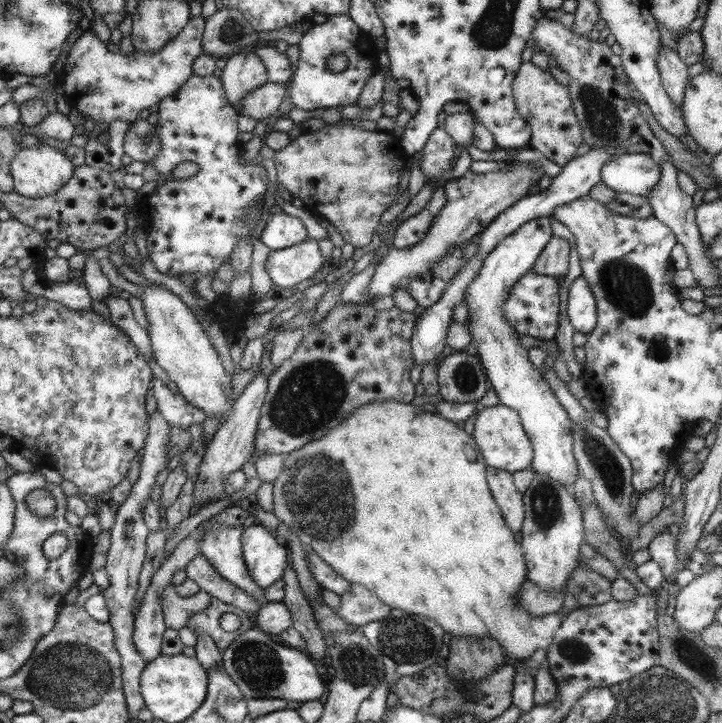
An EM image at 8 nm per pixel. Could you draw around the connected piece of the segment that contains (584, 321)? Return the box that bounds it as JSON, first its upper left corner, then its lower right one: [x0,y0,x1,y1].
[566,278,597,335]

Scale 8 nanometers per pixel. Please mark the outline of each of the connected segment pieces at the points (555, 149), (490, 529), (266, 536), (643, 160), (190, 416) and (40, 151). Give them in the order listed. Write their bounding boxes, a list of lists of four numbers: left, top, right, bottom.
[[514,61,584,167],[270,401,551,663],[242,525,289,588],[600,153,660,197],[151,378,205,431],[12,144,75,198]]

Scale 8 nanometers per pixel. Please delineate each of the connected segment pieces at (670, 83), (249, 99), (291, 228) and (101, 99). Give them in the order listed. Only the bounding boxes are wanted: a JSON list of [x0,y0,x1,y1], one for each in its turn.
[[656,45,689,110],[235,82,289,122],[260,210,305,251],[62,16,206,125]]

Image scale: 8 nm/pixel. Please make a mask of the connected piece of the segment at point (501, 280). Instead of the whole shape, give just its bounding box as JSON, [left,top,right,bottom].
[462,217,578,488]

